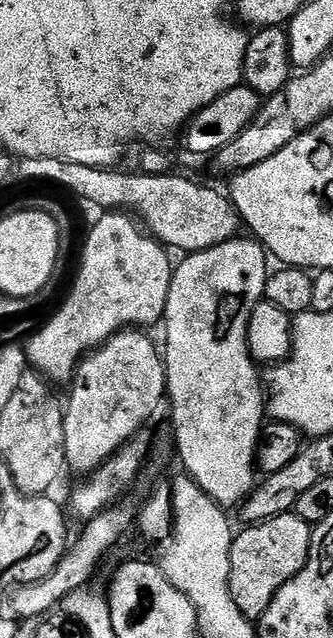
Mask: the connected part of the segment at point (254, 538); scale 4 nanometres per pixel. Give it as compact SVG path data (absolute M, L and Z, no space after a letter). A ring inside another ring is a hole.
M291 512L255 526L246 526L243 531L235 537L230 553L230 591L243 616L257 620L268 612L276 592L304 568L310 555L312 526Z

